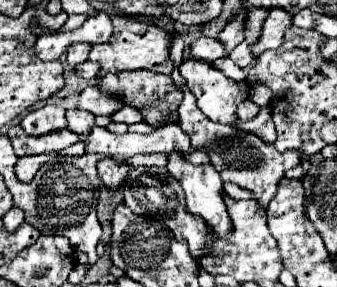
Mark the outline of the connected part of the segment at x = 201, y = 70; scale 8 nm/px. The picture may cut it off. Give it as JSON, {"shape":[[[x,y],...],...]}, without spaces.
{"shape":[[[186,59],[186,61],[182,61],[182,65],[178,69],[180,69],[180,75],[186,79],[188,89],[196,97],[198,109],[208,119],[212,119],[216,123],[232,123],[232,121],[236,121],[236,107],[250,96],[251,87],[248,82],[232,81],[228,77],[224,77],[220,71],[216,71],[210,63],[198,61],[198,59]]]}

